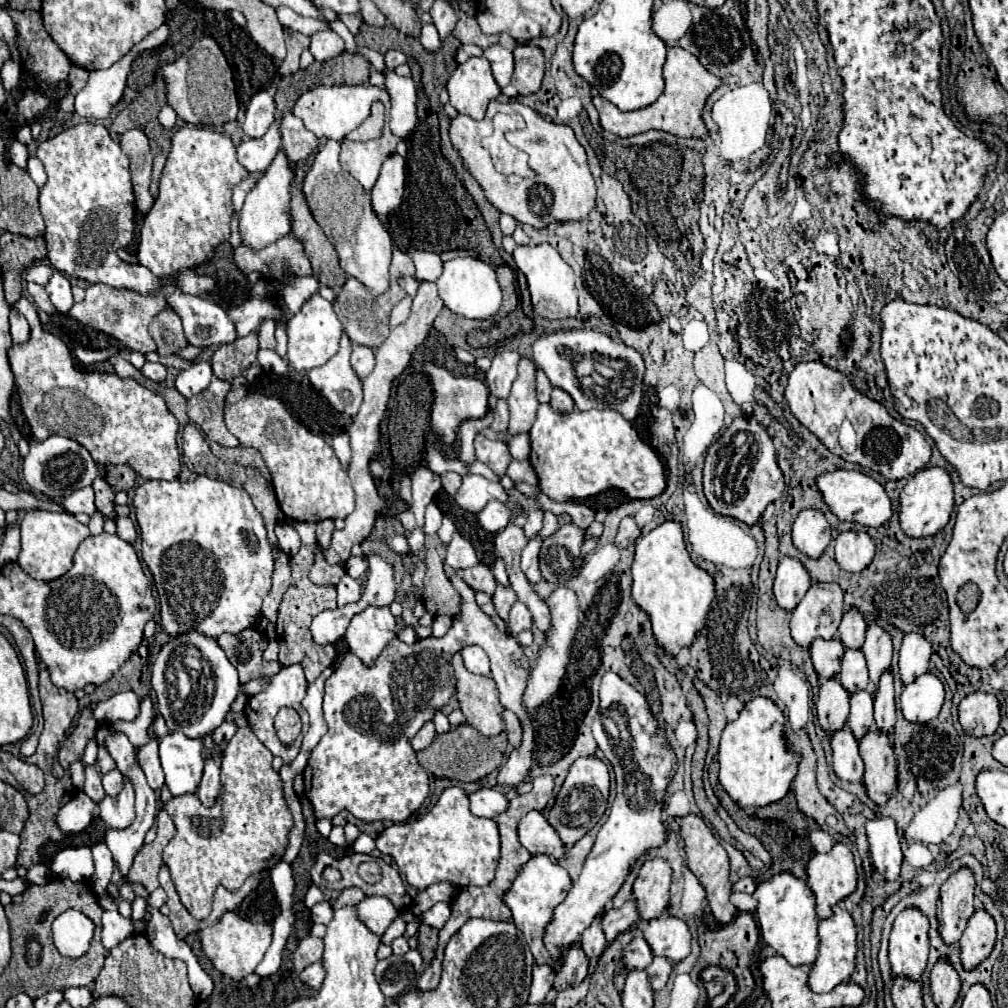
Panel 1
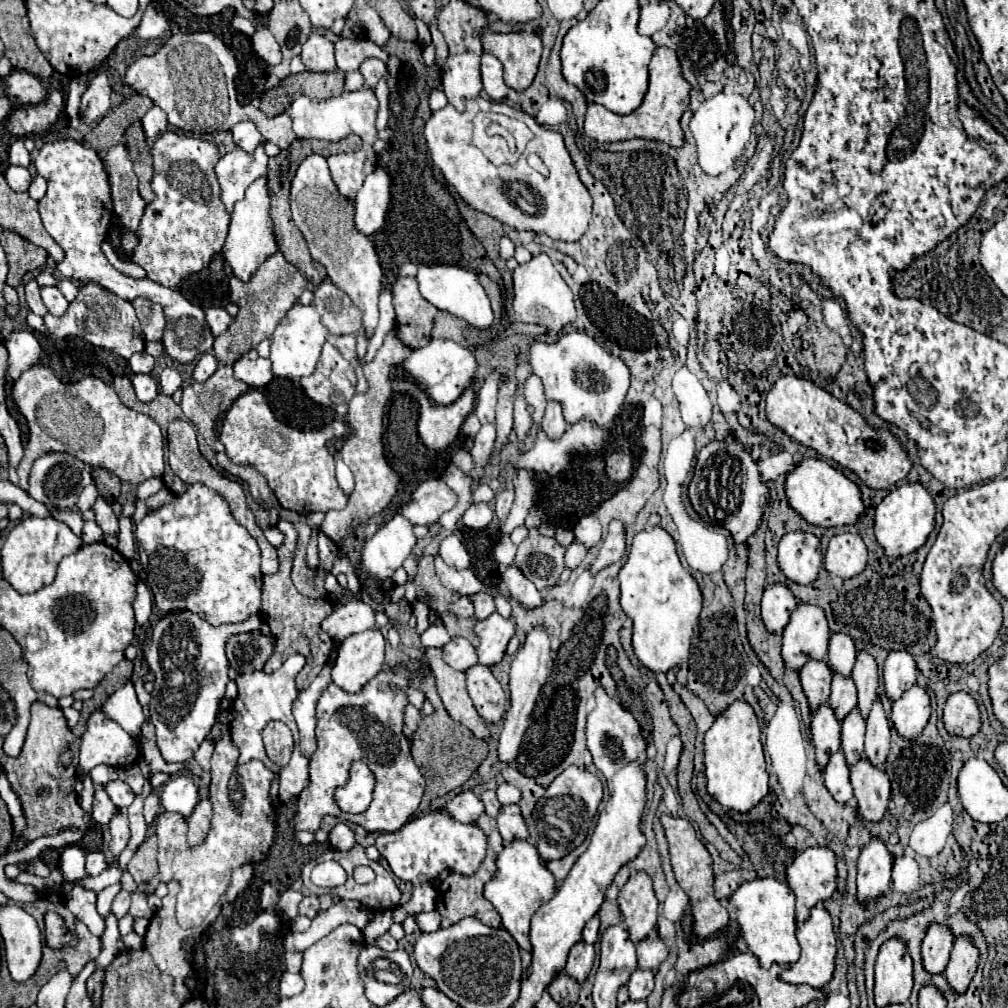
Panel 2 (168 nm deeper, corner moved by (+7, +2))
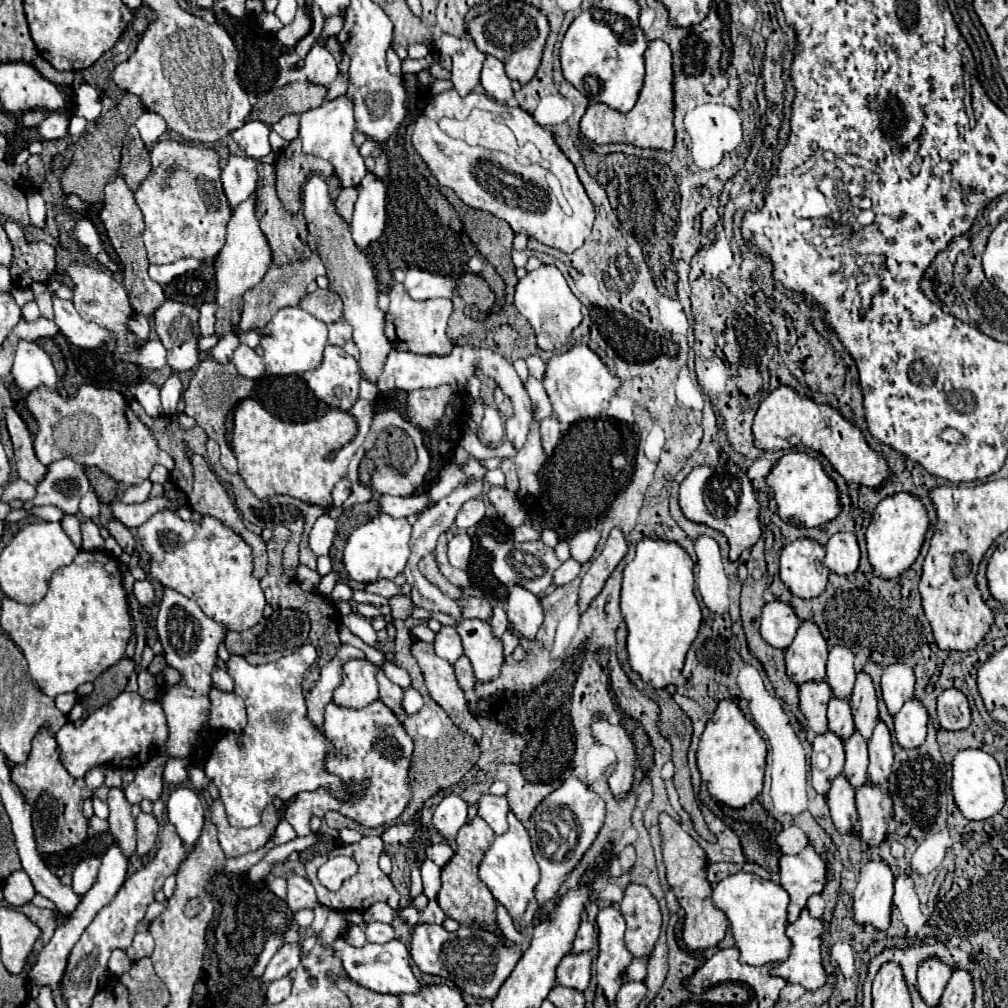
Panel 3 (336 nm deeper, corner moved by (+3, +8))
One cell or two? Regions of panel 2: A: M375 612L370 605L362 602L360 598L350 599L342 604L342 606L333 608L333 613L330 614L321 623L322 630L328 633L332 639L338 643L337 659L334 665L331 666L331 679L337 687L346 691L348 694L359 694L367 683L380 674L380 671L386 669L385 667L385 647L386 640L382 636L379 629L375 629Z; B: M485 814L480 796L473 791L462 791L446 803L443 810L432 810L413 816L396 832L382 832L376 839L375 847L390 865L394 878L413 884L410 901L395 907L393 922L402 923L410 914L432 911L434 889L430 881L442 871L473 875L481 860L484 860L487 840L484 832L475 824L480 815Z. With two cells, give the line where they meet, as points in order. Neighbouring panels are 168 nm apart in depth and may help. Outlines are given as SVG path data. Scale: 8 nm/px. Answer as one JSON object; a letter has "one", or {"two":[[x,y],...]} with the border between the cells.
{"A":{"two":[[374,628],[350,634],[338,643]]},"B":{"two":[[443,809],[451,818],[457,821],[474,824]]}}

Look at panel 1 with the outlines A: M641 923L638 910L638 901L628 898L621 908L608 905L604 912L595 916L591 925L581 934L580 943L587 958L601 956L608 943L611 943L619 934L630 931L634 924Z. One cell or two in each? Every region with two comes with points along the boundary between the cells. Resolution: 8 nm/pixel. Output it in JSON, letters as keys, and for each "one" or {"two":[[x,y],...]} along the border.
{"A":{"two":[[605,911],[602,916],[602,930],[608,942]]}}

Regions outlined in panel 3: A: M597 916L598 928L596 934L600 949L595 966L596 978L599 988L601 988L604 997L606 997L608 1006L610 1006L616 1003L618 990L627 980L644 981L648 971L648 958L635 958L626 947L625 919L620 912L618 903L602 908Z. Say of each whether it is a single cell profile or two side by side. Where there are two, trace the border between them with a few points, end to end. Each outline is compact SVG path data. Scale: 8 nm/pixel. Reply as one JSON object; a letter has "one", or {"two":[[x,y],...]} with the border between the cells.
{"A":{"two":[[634,957],[624,970],[624,982]]}}

